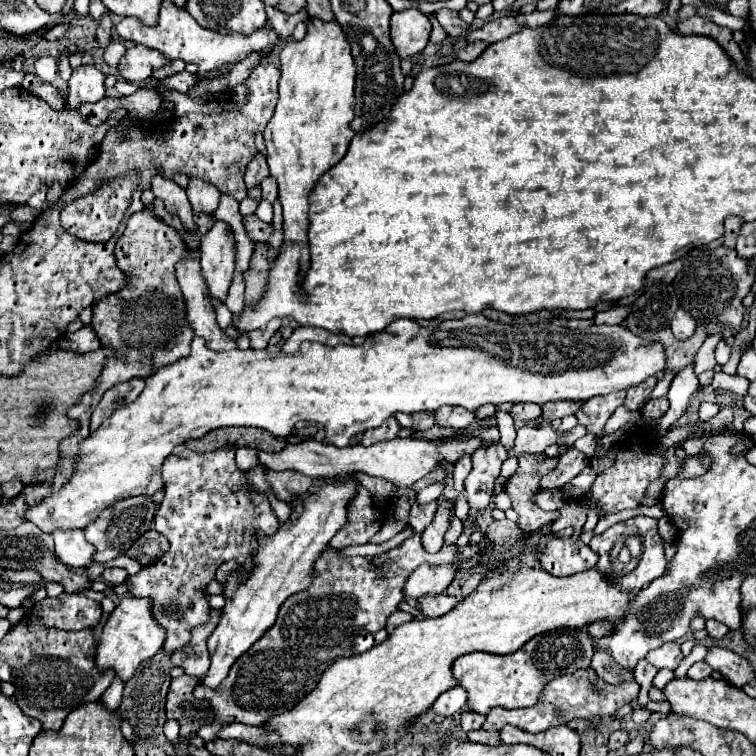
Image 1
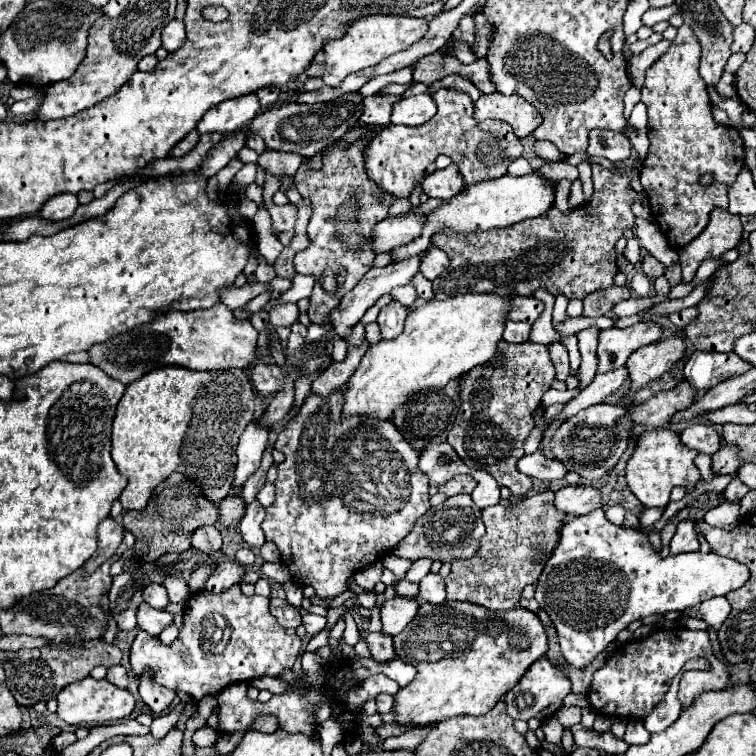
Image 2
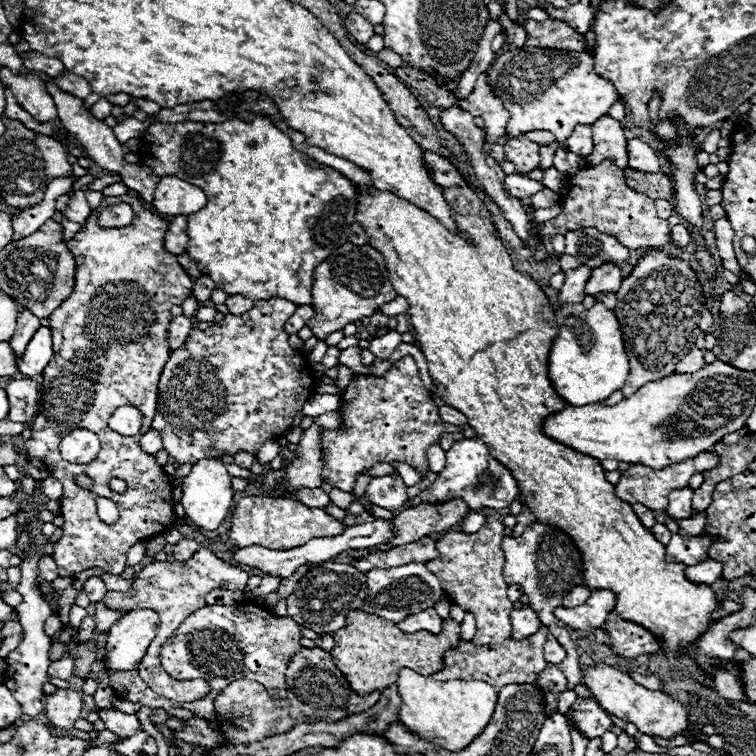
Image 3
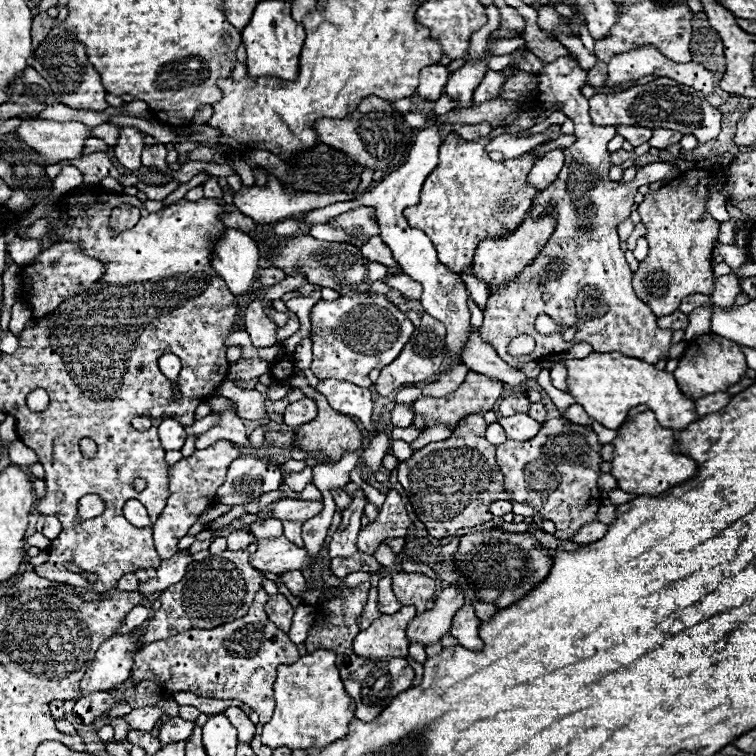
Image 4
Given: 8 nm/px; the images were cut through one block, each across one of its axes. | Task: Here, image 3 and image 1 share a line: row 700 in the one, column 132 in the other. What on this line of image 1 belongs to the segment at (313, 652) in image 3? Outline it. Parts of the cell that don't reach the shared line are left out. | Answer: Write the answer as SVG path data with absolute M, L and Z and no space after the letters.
M144 208L130 216L124 234L116 242L114 250L116 262L120 270L124 270L128 282L120 292L98 300L92 306L92 330L98 334L104 348L112 348L116 358L106 360L102 374L98 376L92 390L88 390L72 408L68 408L66 416L76 420L80 428L66 440L66 448L60 448L60 458L68 460L72 450L76 450L76 442L90 434L90 416L100 402L102 394L118 382L126 382L134 376L148 378L152 374L152 352L154 348L166 346L170 338L174 338L186 322L186 304L182 304L180 286L174 274L174 264L180 258L196 258L200 256L198 250L190 250L182 240L180 234L166 226L152 208Z

